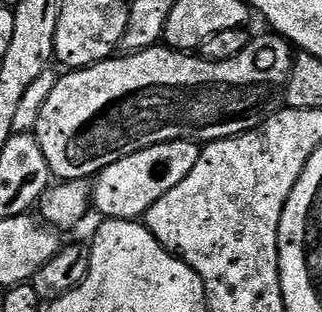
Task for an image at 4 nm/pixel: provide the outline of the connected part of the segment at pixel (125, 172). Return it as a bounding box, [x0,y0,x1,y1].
[93,141,200,221]

